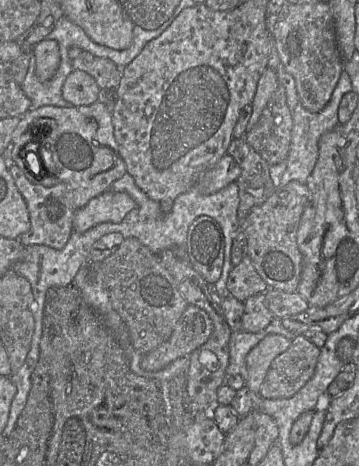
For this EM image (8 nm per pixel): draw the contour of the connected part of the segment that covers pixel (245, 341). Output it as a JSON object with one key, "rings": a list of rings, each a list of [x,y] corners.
{"rings":[[[244,330],[231,332],[229,340],[229,363],[226,375],[240,375],[245,381],[248,379],[246,356],[263,338],[268,336],[264,330],[256,333]]]}

